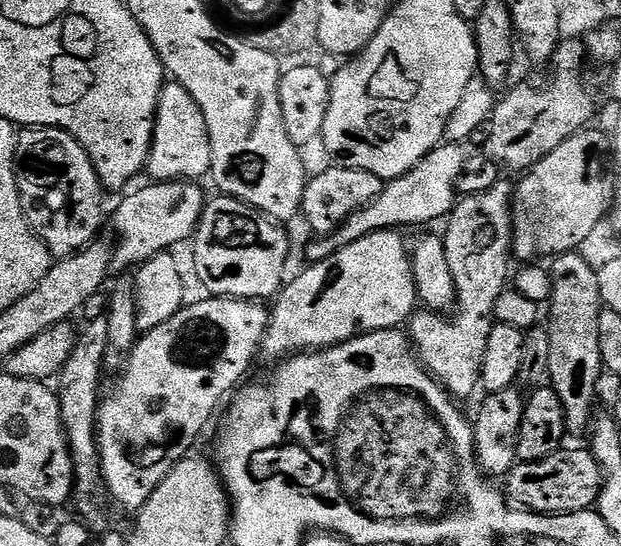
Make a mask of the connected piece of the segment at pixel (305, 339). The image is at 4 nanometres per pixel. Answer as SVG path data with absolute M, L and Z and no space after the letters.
M380 229L327 259L312 262L305 267L309 269L293 282L290 280L272 302L260 356L288 359L306 351L328 349L365 333L404 326L419 302L411 249L399 234L392 229Z

